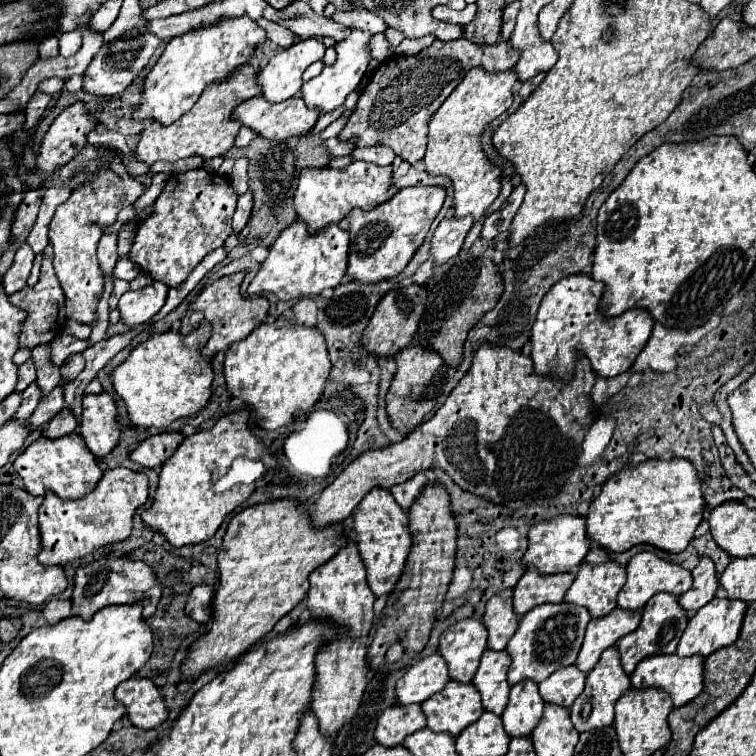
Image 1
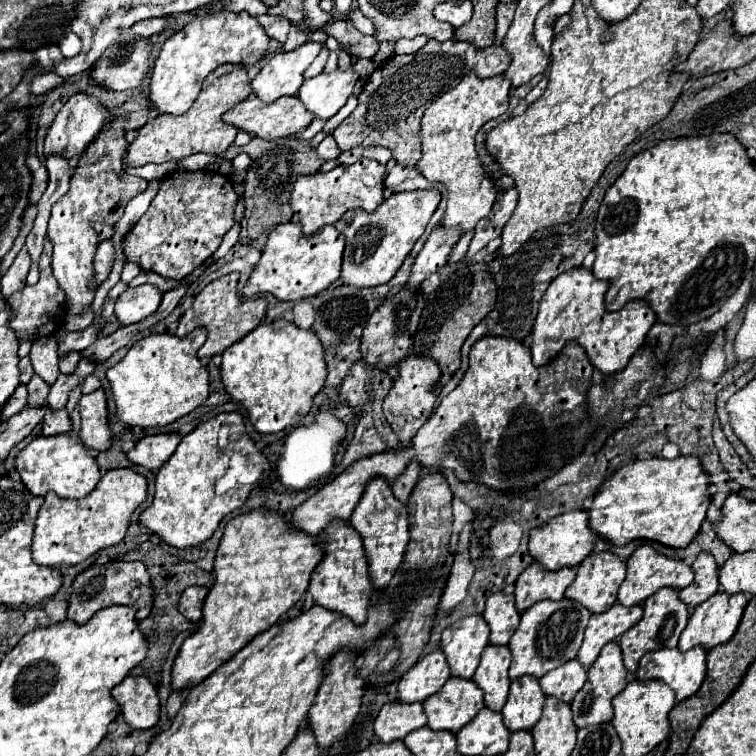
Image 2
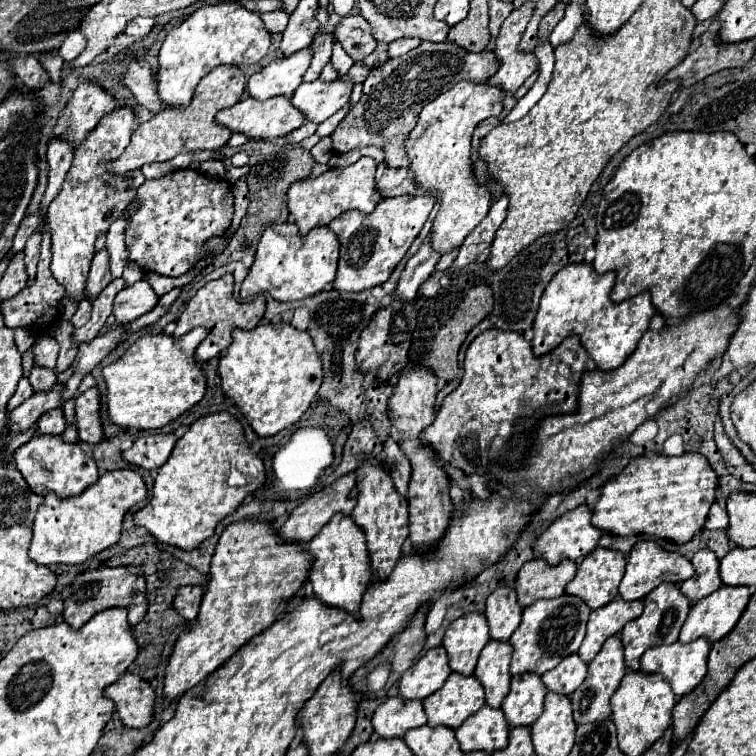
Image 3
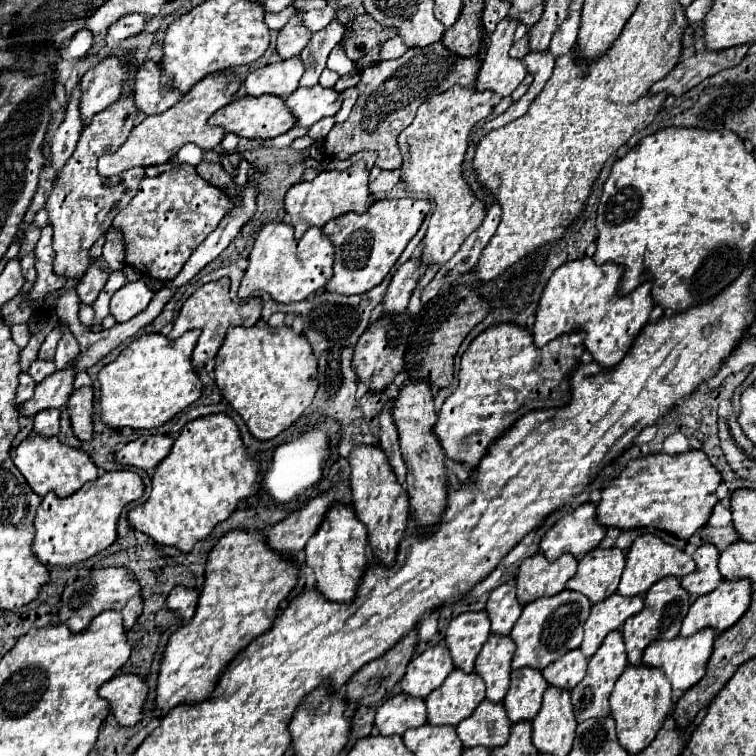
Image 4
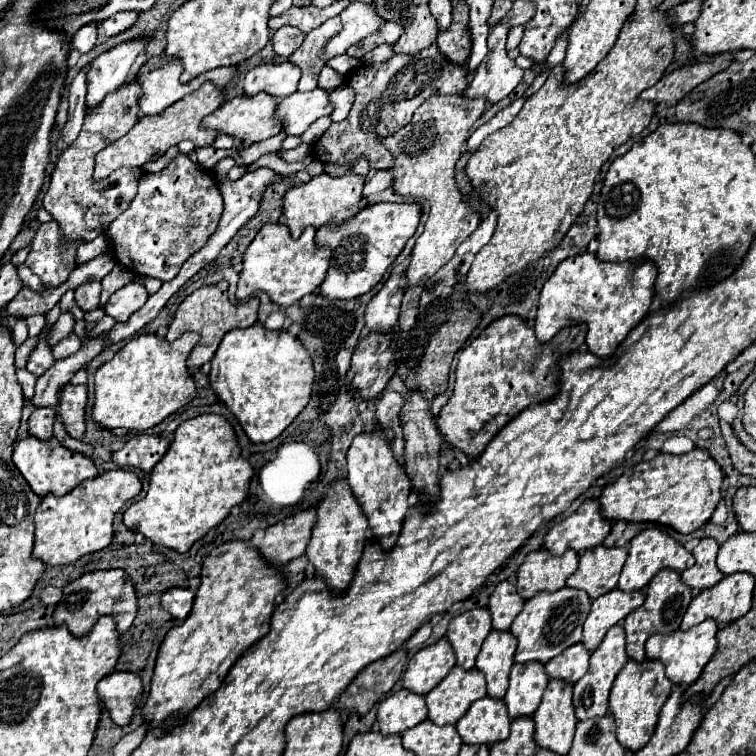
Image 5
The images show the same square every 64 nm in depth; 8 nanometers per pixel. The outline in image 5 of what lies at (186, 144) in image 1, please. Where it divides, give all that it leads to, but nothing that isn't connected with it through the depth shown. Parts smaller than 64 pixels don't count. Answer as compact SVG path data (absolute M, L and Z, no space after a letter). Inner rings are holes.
M204 82L198 90L186 94L182 100L174 102L164 112L140 118L134 124L134 128L128 132L128 136L118 138L116 142L112 142L110 146L106 146L104 150L98 152L98 156L96 156L96 168L94 168L92 178L98 182L98 180L108 178L114 170L118 170L122 166L142 166L144 162L162 156L170 146L178 144L180 140L192 140L196 148L210 146L214 142L214 138L216 138L218 132L216 130L202 130L198 124L200 124L200 120L204 116L212 114L222 102L224 102L224 90L216 88L212 82Z

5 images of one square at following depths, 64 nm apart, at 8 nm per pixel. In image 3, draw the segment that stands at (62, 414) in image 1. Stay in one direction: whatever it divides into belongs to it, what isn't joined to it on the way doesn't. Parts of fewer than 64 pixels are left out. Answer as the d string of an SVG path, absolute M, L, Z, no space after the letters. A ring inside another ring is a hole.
M58 408L44 412L36 424L38 424L40 434L62 434L66 428L62 410L58 410Z

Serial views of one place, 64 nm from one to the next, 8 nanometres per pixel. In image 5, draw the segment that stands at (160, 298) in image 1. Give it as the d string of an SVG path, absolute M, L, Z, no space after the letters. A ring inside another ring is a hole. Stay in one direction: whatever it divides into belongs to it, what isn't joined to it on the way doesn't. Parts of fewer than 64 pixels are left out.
M132 282L110 296L110 300L104 304L104 312L114 320L122 322L122 320L128 320L132 312L140 310L146 300L148 300L146 288L138 282Z

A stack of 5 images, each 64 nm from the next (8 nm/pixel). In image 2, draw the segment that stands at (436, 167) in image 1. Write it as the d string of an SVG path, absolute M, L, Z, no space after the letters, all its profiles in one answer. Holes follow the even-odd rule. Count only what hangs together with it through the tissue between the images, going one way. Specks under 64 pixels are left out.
M470 74L464 76L456 88L442 94L422 116L422 158L418 160L416 170L428 182L442 182L448 188L448 206L440 222L444 228L460 228L460 232L466 234L474 230L480 218L490 214L496 190L476 156L474 136L484 122L508 110L508 92L510 84L502 76L482 80Z

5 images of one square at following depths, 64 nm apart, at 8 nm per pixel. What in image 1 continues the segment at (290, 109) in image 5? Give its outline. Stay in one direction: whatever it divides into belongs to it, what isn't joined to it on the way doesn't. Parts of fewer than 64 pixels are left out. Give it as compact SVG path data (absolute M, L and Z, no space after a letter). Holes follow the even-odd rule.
M352 30L352 34L346 40L336 42L336 54L338 54L336 64L326 66L316 78L304 82L304 86L302 86L302 100L308 104L308 108L314 108L314 110L320 110L322 114L328 114L328 112L334 112L336 108L344 106L346 96L356 90L356 86L360 84L360 80L366 72L366 66L370 62L368 40L370 40L368 32Z

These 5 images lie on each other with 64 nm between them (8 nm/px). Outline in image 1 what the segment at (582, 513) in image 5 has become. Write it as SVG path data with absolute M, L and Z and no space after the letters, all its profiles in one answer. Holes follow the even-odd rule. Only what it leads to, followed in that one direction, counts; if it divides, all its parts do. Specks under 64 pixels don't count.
M562 514L552 520L544 520L540 524L534 524L528 534L528 550L524 554L524 564L538 568L540 574L556 574L556 572L568 572L570 568L578 566L584 556L590 550L592 540L586 534L586 518L584 516L572 516Z

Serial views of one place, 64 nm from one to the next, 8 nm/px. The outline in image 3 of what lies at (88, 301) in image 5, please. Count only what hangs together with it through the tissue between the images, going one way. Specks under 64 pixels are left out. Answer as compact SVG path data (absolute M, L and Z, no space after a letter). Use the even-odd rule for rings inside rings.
M100 250L92 260L92 268L90 268L90 274L88 274L88 280L84 286L84 296L88 300L94 300L102 292L102 288L110 284L110 280L112 280L112 276L110 276L110 268L108 268L108 252Z

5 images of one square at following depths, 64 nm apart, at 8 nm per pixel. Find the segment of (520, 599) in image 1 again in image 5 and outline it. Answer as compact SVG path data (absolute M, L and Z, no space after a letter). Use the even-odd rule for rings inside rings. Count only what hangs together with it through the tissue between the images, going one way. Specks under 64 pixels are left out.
M546 548L526 554L522 566L518 568L518 592L524 600L532 594L548 590L560 590L566 578L578 568L578 552L568 548L562 556L550 554Z

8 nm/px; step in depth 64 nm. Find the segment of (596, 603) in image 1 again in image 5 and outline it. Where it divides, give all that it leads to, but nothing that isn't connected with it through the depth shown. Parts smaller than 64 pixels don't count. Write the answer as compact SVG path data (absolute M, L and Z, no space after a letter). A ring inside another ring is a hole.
M602 544L586 550L580 556L578 570L566 580L566 586L588 592L592 600L602 596L604 592L610 592L618 584L618 576L626 562L626 554L626 548L606 548Z

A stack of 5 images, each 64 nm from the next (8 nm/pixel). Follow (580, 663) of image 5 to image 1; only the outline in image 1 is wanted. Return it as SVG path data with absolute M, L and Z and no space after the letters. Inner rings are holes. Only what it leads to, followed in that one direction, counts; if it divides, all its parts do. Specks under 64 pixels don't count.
M576 664L558 668L556 672L552 672L552 676L548 676L538 684L540 696L544 698L544 702L554 702L570 708L576 696L580 696L580 692L584 690L584 680L586 674L580 672Z

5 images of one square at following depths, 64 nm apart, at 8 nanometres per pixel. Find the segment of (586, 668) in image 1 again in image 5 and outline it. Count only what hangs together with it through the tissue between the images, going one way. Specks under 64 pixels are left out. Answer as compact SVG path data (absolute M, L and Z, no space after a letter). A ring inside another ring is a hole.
M614 588L610 592L602 594L600 598L596 598L592 602L592 610L584 622L584 636L582 636L584 646L590 652L596 650L598 644L602 642L604 634L608 632L608 628L618 624L620 620L624 620L638 606L642 606L644 598L646 596L642 590L622 592L620 588Z

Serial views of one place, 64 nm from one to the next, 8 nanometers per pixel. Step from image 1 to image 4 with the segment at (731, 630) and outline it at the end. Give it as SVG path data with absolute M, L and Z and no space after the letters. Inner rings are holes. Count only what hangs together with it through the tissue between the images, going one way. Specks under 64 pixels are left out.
M722 580L722 584L700 598L696 598L682 622L680 636L690 636L700 628L714 628L722 632L730 628L740 616L748 610L752 596L752 582L750 580Z

